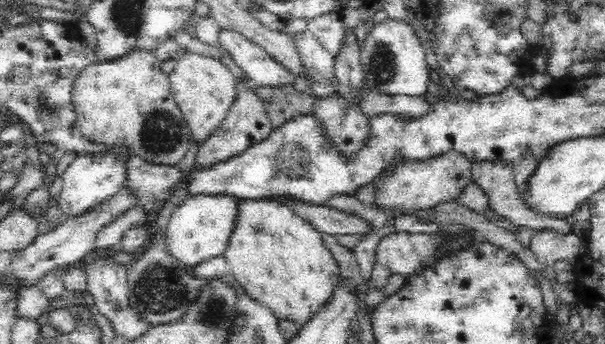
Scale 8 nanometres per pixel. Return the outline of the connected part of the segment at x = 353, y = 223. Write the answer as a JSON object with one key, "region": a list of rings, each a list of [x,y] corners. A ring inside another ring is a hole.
{"region":[[[289,198],[278,200],[294,209],[307,220],[320,234],[368,234],[372,226],[359,216],[348,214],[334,207],[310,206],[294,202]]]}

